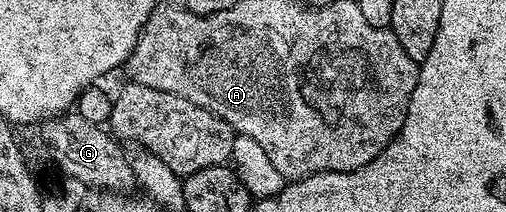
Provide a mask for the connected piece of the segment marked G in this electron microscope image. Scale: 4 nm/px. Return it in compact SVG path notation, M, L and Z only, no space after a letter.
M66 112L48 119L41 128L41 138L45 141L50 156L57 161L58 168L66 174L64 176L66 179L80 182L85 188L94 186L97 192L129 192L138 185L129 158L121 155L122 143L104 125L96 126L91 124L91 120L83 120L83 116L79 116L75 112Z

